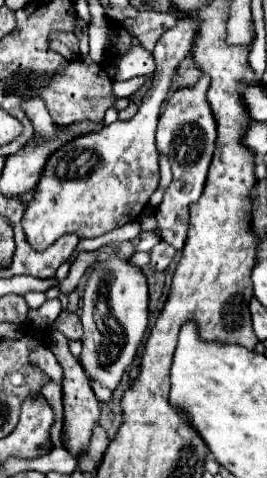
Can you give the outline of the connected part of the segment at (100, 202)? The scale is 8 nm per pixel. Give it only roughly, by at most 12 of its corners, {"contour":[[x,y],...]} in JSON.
{"contour":[[195,16],[157,40],[131,120],[47,158],[23,230],[35,250],[139,220],[159,182],[159,110]]}

